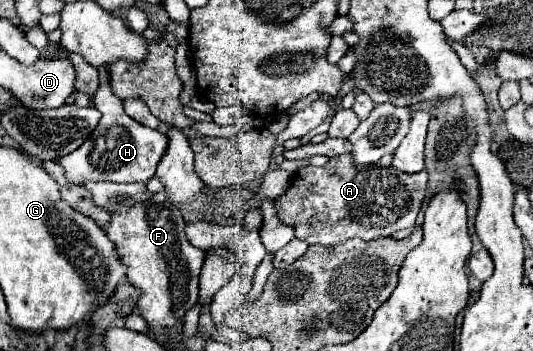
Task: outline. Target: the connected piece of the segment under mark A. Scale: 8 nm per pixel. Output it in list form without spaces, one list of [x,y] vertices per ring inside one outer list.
[[[340,154],[330,158],[324,166],[304,166],[296,172],[290,188],[274,200],[276,216],[282,224],[292,226],[298,240],[308,244],[340,244],[348,238],[362,238],[362,240],[376,240],[382,236],[392,236],[392,232],[402,228],[412,228],[420,210],[420,204],[426,196],[426,170],[416,174],[406,174],[392,168],[392,154],[382,156],[374,166],[354,166],[350,162],[350,154]]]

